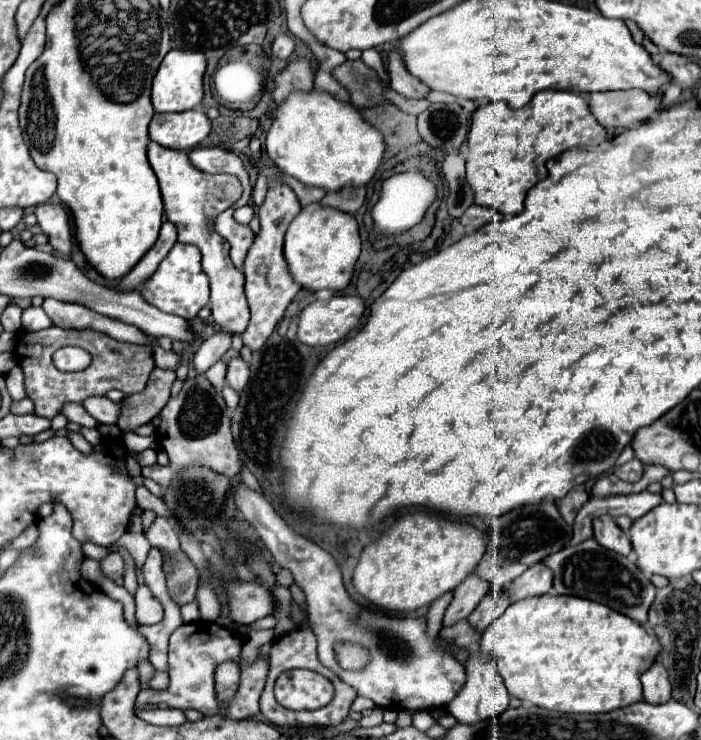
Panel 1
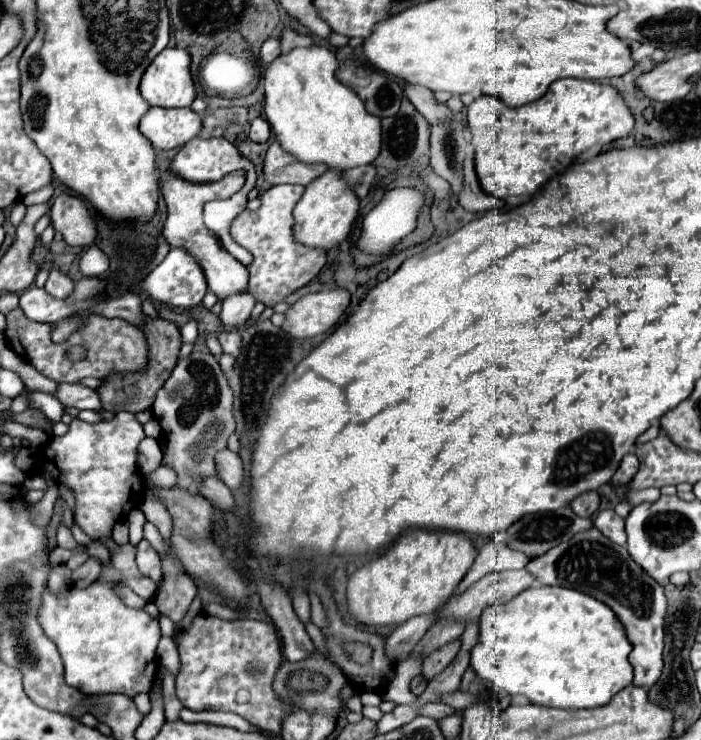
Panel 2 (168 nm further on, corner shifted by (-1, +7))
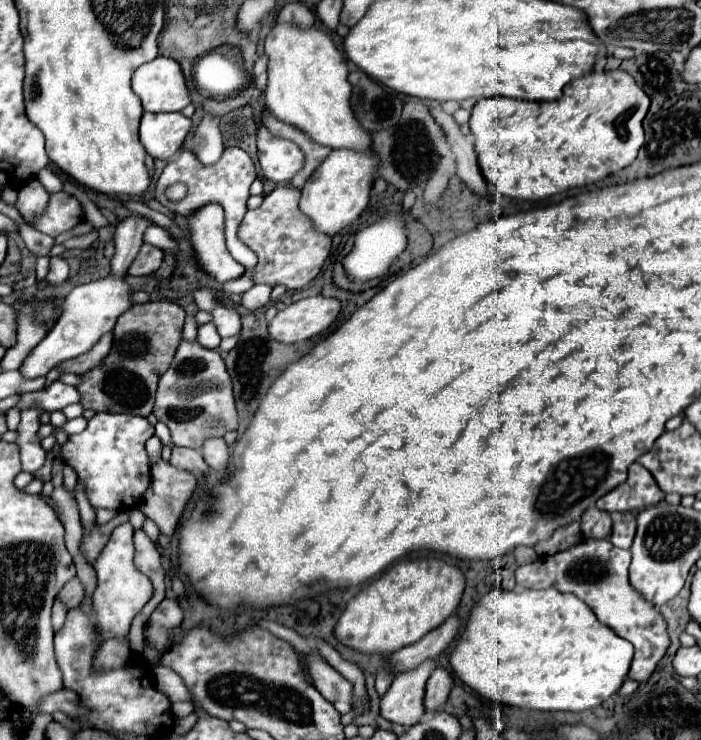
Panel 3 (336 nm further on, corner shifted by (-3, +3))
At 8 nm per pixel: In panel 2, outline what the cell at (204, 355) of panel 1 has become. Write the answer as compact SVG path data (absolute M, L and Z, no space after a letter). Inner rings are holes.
M249 290L227 296L223 300L223 310L219 314L223 326L225 328L235 328L235 326L245 324L247 318L251 316L251 310L253 310L255 304L257 304L257 300Z

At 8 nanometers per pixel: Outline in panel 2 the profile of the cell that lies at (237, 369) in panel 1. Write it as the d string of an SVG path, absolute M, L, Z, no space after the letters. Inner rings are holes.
M225 330L225 332L219 332L217 334L221 346L225 352L233 354L237 358L237 354L241 354L241 336L237 330Z

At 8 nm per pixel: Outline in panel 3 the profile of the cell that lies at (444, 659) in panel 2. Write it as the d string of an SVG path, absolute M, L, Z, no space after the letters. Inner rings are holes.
M435 668L425 688L425 710L429 714L437 714L443 708L451 688L453 688L451 672L445 668Z

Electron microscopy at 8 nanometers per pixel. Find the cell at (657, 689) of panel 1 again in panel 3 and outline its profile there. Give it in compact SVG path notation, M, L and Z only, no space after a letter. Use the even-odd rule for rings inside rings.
M585 538L583 542L559 554L541 556L539 560L527 566L519 566L515 570L515 578L517 578L517 584L521 584L523 588L549 588L549 582L551 582L553 588L579 596L587 606L591 606L599 622L607 624L611 630L615 630L615 634L619 634L621 638L629 640L635 646L629 678L643 684L655 672L671 640L667 634L667 622L663 614L655 610L655 606L651 606L651 602L647 602L631 586L629 562L631 562L631 552L613 546L609 538L603 538L603 540Z

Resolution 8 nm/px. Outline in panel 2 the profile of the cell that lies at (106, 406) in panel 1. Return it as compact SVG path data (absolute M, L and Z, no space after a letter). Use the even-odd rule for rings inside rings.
M65 382L57 384L55 398L63 406L75 406L79 410L99 410L101 408L99 394L81 384L65 384Z

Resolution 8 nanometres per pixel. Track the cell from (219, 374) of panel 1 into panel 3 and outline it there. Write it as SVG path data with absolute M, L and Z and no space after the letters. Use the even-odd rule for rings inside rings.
M209 322L209 324L203 324L199 326L199 344L205 346L205 348L219 348L219 342L221 342L221 336L217 334L215 326Z

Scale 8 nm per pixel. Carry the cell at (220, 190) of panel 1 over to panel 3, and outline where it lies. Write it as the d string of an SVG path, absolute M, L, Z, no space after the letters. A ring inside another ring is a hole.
M205 204L201 208L197 208L195 212L187 214L187 226L191 232L191 246L197 258L199 268L209 274L213 280L217 282L229 282L235 278L241 278L245 274L245 268L233 260L233 256L229 254L227 246L225 246L225 238L223 238L223 208L219 204Z

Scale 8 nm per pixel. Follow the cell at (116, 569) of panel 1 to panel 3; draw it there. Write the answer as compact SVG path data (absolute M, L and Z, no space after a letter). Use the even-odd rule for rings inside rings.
M79 578L69 580L69 582L61 588L61 592L59 592L59 598L61 598L69 608L81 604L83 596L85 596L85 588L83 588L83 582L81 582Z

